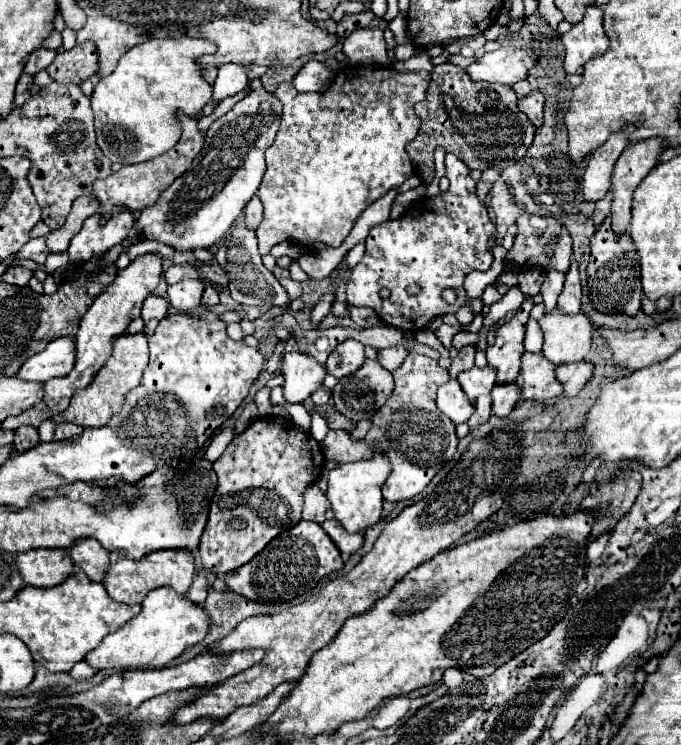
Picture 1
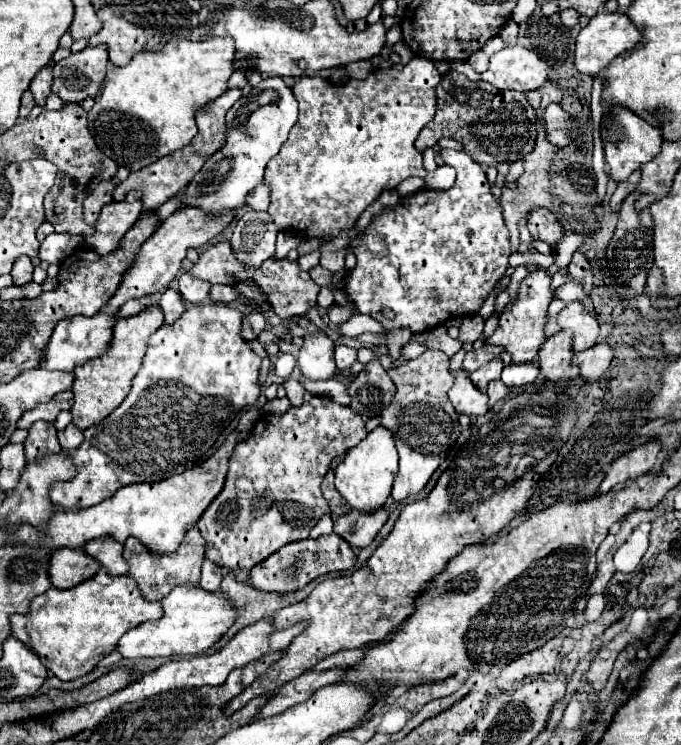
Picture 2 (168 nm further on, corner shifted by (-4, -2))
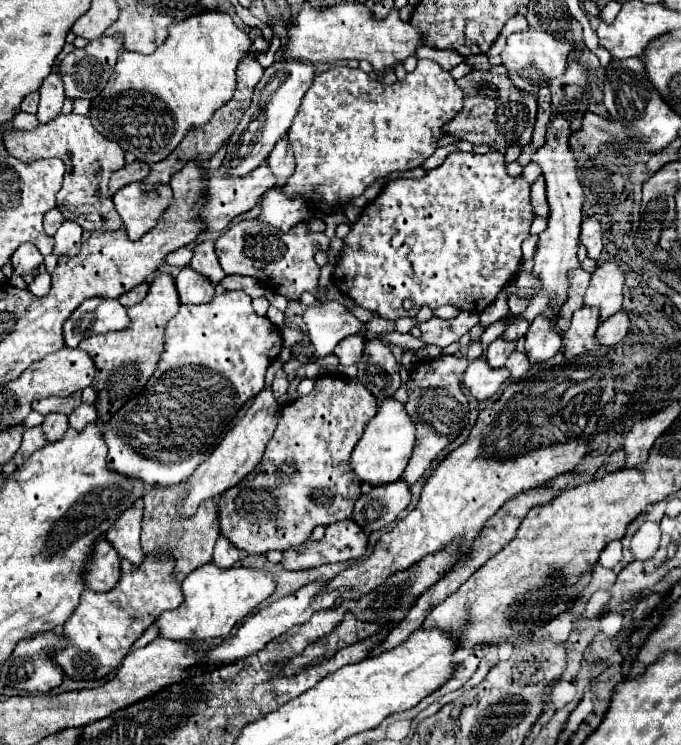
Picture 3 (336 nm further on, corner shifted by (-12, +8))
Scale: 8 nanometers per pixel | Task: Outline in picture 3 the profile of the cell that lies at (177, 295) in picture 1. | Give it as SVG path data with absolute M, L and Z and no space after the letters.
M203 241L193 249L193 259L191 259L191 269L197 271L199 275L207 277L211 285L219 285L219 281L225 277L223 269L219 267L217 255L213 251L213 241Z

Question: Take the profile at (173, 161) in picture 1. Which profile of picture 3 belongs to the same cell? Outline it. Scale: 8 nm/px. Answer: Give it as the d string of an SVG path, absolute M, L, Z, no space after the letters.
M249 55L243 63L239 63L239 67L245 67L245 73L243 73L241 79L239 79L239 87L237 87L237 91L235 91L235 97L233 97L227 105L223 105L219 111L215 111L215 115L211 117L211 121L209 121L207 125L203 125L203 127L199 127L199 129L191 129L191 131L183 137L183 143L179 143L179 147L175 147L175 151L173 151L167 159L163 159L163 161L159 161L159 163L153 163L153 165L151 165L151 171L149 171L149 175L147 175L147 179L141 181L141 187L143 187L143 189L153 189L157 183L169 183L171 175L177 173L177 171L181 171L181 169L185 167L185 163L189 163L189 161L195 161L195 163L199 163L199 167L203 167L203 165L223 147L223 143L231 137L231 133L233 133L233 129L237 127L237 123L239 123L243 111L245 111L245 109L249 107L249 103L251 103L253 87L257 85L257 81L259 81L261 75L263 75L263 67L255 61L253 55Z

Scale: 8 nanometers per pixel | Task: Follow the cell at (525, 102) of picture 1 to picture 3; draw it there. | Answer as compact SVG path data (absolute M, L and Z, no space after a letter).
M591 111L583 115L583 125L579 131L575 131L569 137L569 145L587 153L587 155L597 155L601 147L605 147L611 141L623 141L629 139L625 127L619 121L609 121L603 119Z

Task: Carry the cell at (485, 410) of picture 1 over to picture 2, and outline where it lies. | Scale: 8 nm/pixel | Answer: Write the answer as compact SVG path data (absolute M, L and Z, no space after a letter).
M501 379L491 381L491 385L489 385L489 389L487 389L487 395L489 395L489 405L493 407L493 405L495 405L499 399L503 399L507 393L509 393L509 387L507 387Z

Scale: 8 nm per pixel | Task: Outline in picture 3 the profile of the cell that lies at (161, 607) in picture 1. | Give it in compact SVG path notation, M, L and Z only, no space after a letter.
M207 563L189 573L181 583L181 589L183 603L177 609L159 615L159 619L155 619L155 625L159 629L159 637L195 643L201 639L229 637L231 629L271 595L271 591L275 589L275 579L269 573L257 569L219 569L213 563Z

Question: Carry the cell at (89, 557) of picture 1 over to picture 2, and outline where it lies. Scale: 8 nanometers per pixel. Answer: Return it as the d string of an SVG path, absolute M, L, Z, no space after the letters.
M111 537L95 539L85 545L85 551L95 557L111 575L127 575L127 561L123 557L123 545Z

